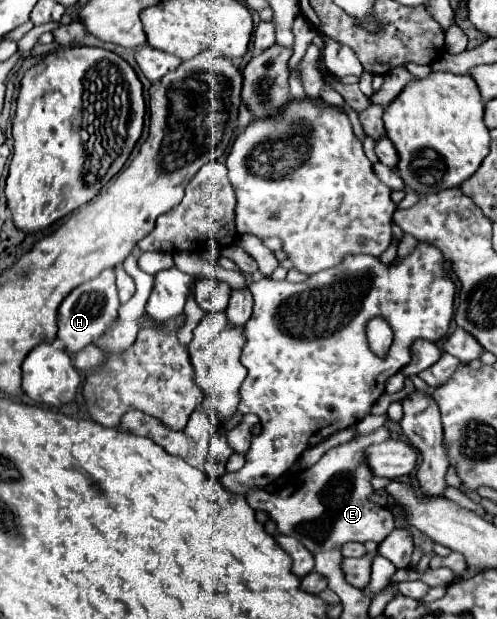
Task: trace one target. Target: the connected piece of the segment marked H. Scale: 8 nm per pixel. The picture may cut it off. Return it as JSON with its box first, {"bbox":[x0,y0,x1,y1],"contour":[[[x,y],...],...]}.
{"bbox":[57,267,119,353],"contour":[[[111,267],[111,269],[101,271],[101,275],[95,277],[93,281],[87,281],[75,287],[75,291],[71,291],[63,299],[57,311],[57,327],[59,327],[57,339],[65,345],[67,351],[77,353],[79,349],[97,341],[103,335],[103,331],[117,317],[117,311],[119,311],[119,297],[117,297],[117,287],[115,287],[115,269]]]}

